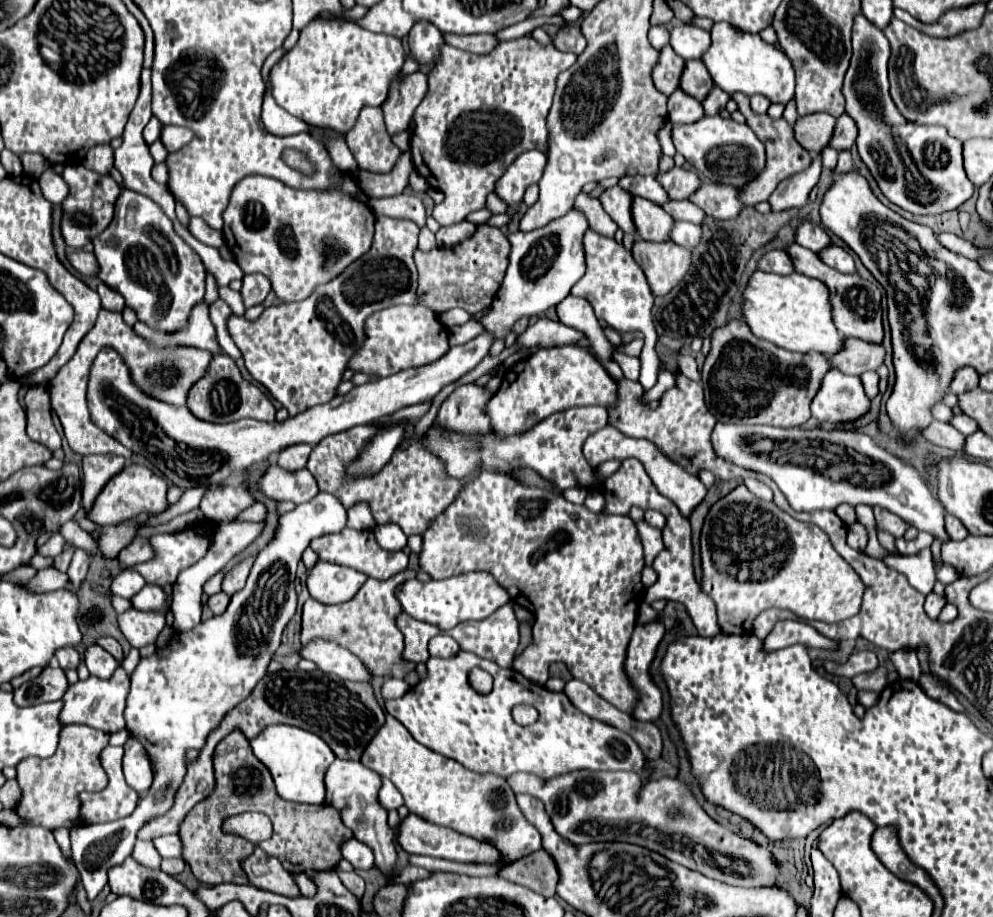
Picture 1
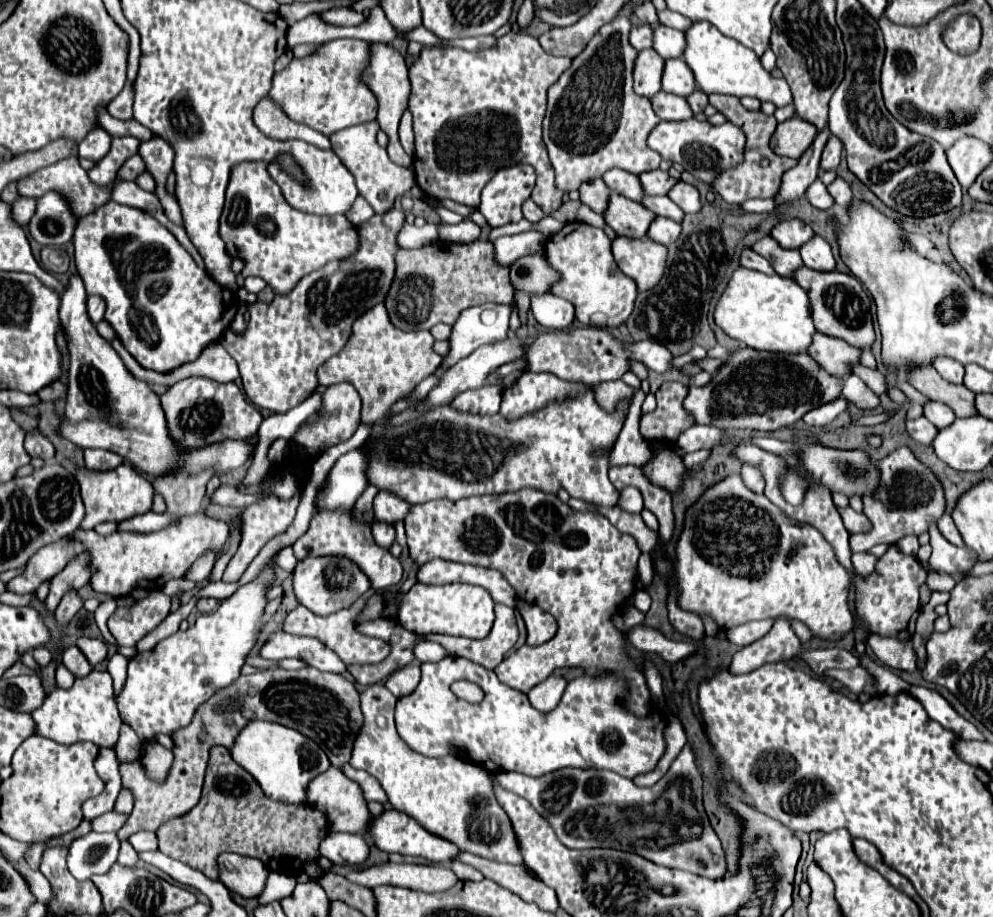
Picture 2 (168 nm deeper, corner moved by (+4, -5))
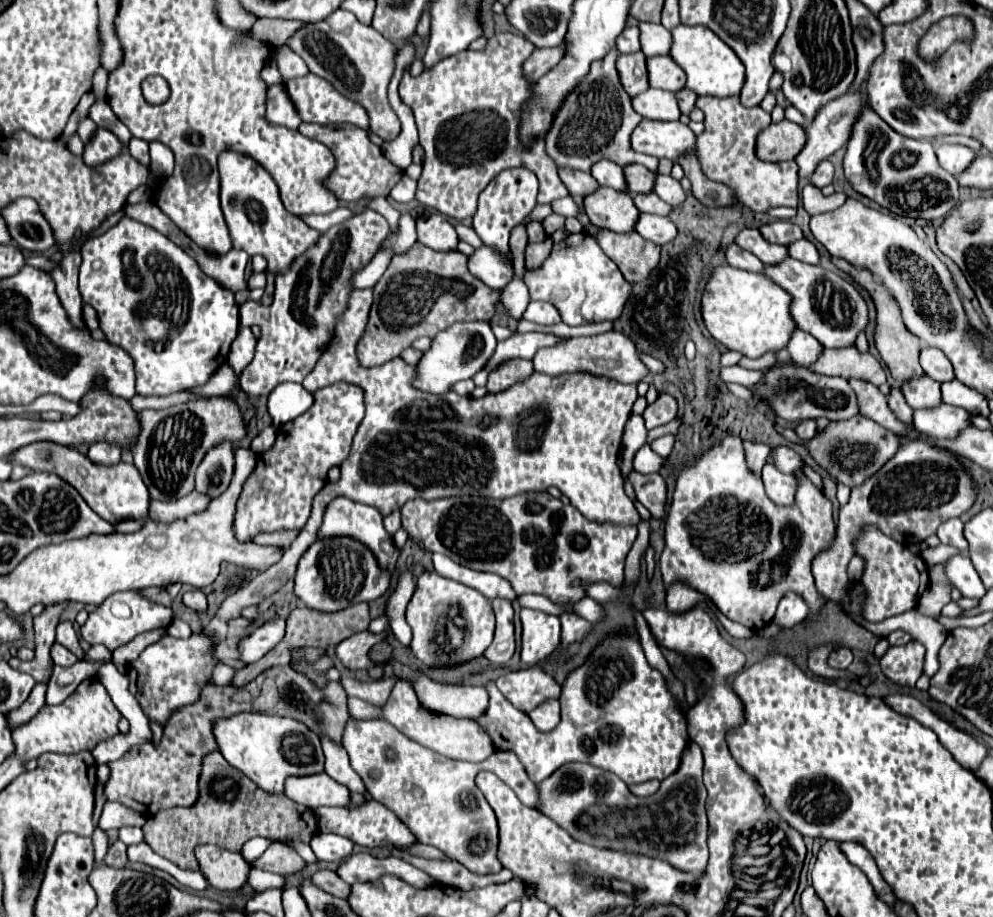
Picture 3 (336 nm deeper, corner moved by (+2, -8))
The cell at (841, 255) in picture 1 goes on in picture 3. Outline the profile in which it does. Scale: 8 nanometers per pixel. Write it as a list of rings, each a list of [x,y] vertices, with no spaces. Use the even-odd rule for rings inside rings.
[[[801,238],[793,244],[789,244],[789,254],[791,254],[791,258],[801,260],[805,264],[819,264],[819,250],[807,238]]]

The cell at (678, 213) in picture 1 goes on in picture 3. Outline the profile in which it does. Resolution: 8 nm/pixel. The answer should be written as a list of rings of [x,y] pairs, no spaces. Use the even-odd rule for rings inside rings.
[[[653,192],[651,194],[637,194],[637,196],[633,196],[633,202],[641,212],[647,212],[647,214],[669,216],[673,210],[667,202],[661,202],[661,198],[657,198],[657,194],[653,194]]]

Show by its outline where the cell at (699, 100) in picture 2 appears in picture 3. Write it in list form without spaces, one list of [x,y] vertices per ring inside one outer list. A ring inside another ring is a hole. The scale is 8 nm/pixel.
[[[683,88],[679,94],[677,94],[677,100],[679,100],[679,108],[681,108],[681,120],[685,120],[687,122],[687,118],[689,118],[689,114],[691,114],[691,110],[695,108],[695,102],[697,102],[697,94],[693,94],[693,90],[689,90],[689,88]]]

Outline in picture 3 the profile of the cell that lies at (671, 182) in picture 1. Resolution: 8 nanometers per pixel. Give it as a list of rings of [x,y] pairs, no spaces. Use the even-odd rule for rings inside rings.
[[[629,164],[623,170],[625,170],[629,194],[649,194],[649,192],[653,192],[653,182],[657,178],[657,172],[651,172],[641,164]]]

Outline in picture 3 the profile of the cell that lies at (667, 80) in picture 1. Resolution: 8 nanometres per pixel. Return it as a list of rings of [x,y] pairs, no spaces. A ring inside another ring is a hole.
[[[641,52],[621,54],[617,58],[617,70],[621,76],[621,84],[629,96],[637,96],[649,90],[649,74],[645,70],[647,56]]]

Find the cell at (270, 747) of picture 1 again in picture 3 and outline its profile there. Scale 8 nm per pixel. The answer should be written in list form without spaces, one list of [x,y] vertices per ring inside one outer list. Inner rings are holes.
[[[243,712],[233,718],[217,720],[213,734],[225,760],[269,794],[283,794],[289,776],[309,776],[325,770],[321,740],[305,724],[293,722],[293,718]]]

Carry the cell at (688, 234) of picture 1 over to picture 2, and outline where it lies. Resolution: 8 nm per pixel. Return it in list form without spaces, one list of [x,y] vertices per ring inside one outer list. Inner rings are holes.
[[[655,217],[647,231],[647,237],[651,237],[653,241],[657,241],[661,245],[669,245],[679,237],[679,231],[681,231],[681,227],[677,221],[667,219],[667,217]]]

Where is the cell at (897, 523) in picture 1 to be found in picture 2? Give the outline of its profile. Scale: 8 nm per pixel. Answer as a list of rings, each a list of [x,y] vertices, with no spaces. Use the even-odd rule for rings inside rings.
[[[899,447],[877,463],[879,485],[871,495],[863,495],[863,515],[871,521],[871,531],[849,537],[851,551],[869,551],[877,543],[893,545],[905,535],[921,535],[945,513],[945,493],[941,481],[927,469],[909,447]]]

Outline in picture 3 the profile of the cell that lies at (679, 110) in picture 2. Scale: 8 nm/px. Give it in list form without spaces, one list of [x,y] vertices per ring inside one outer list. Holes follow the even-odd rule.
[[[653,90],[633,98],[633,108],[647,120],[679,120],[681,110],[677,106],[677,96],[665,90]]]

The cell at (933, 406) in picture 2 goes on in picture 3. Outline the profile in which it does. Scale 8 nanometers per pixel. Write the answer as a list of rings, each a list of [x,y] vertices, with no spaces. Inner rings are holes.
[[[929,376],[905,382],[903,396],[913,410],[917,410],[917,408],[929,410],[929,408],[937,408],[943,404],[941,402],[941,384],[931,380]]]

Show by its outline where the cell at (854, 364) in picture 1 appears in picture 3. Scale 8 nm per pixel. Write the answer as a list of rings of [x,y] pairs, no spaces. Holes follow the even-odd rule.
[[[795,330],[787,344],[789,358],[799,366],[809,366],[809,362],[817,362],[817,354],[821,354],[821,350],[825,350],[821,342],[817,342],[811,334],[805,334],[803,330]]]

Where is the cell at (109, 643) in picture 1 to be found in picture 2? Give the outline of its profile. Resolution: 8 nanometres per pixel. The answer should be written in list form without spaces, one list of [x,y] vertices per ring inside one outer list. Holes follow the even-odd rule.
[[[81,637],[81,639],[77,641],[77,647],[81,649],[81,653],[85,655],[85,659],[87,659],[93,667],[107,657],[107,647],[105,647],[105,643],[99,641],[99,639]]]

